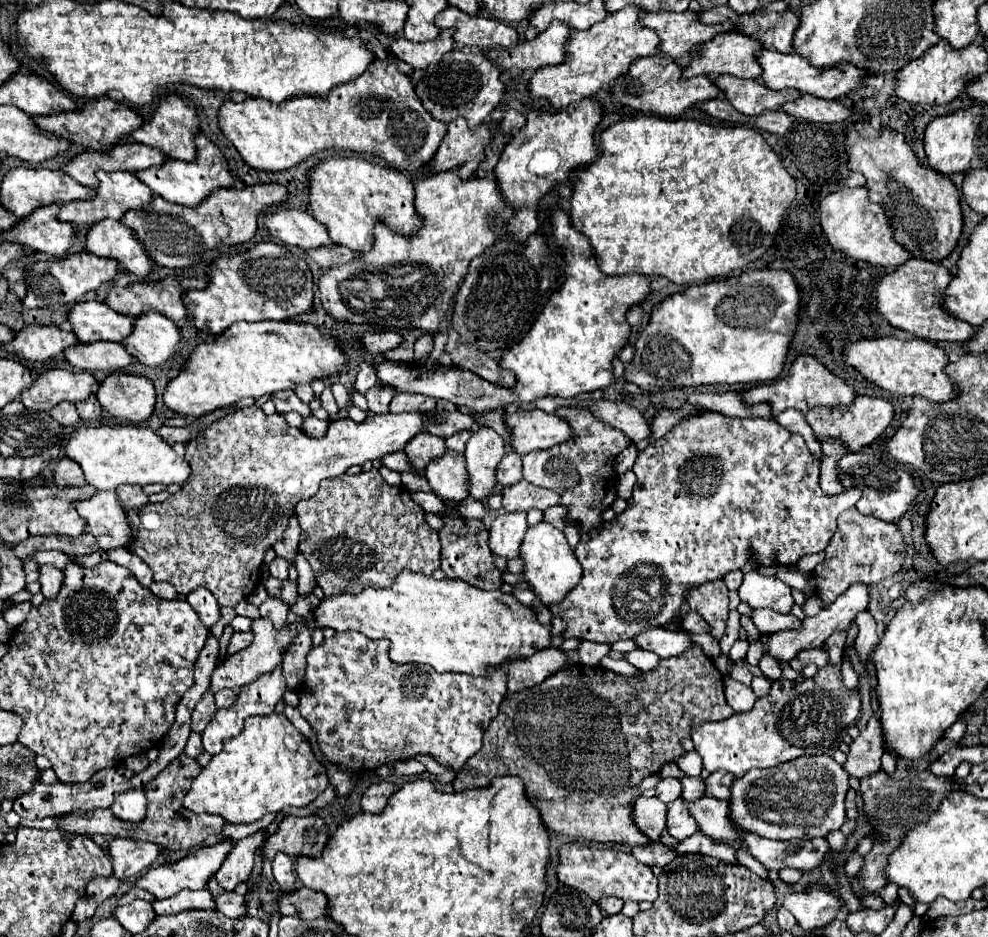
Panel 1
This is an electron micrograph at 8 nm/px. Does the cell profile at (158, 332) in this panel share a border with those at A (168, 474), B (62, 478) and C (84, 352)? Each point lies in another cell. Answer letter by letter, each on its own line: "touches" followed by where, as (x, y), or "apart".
A: apart
B: apart
C: touches (130, 353)

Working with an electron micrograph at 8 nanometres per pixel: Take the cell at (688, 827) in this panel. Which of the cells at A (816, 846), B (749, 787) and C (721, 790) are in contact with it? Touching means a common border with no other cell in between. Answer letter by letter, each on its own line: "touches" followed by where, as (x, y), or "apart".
A: apart
B: apart
C: apart

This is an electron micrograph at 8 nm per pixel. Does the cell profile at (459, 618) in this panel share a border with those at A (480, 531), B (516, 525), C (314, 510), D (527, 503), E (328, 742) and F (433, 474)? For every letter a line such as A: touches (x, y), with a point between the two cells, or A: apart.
A: touches (471, 584)
B: apart
C: touches (380, 587)
D: apart
E: touches (414, 662)
F: apart

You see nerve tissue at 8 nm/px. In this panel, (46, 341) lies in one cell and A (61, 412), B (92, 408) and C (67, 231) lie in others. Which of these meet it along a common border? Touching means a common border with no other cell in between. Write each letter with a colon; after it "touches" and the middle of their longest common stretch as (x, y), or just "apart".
A: apart
B: apart
C: apart

